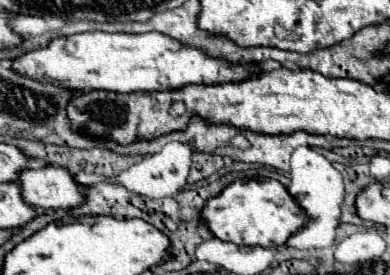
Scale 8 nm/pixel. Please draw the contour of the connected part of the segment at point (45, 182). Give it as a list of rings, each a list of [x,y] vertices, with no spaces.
[[[61,166],[29,170],[17,182],[25,188],[25,200],[37,204],[37,208],[73,210],[85,202],[83,186],[67,168]]]

